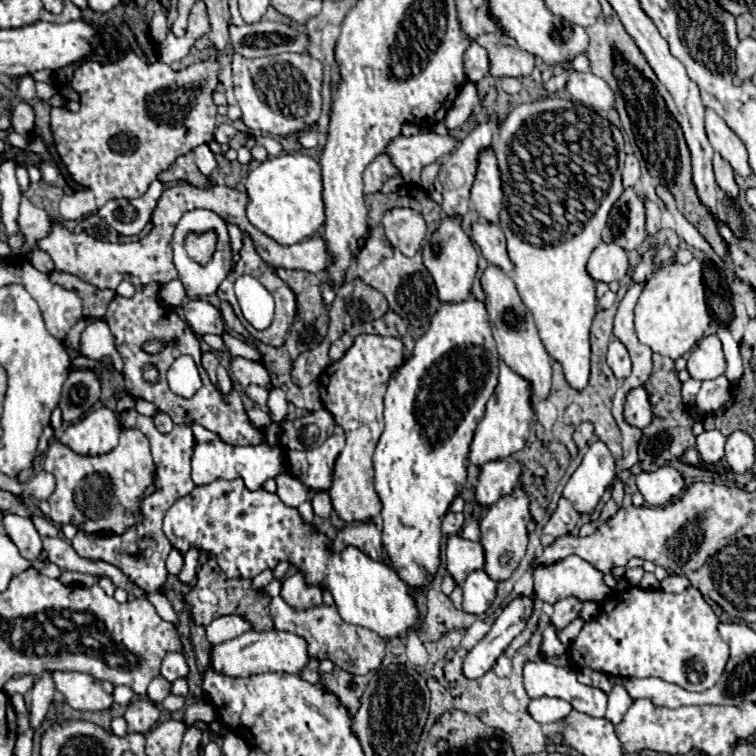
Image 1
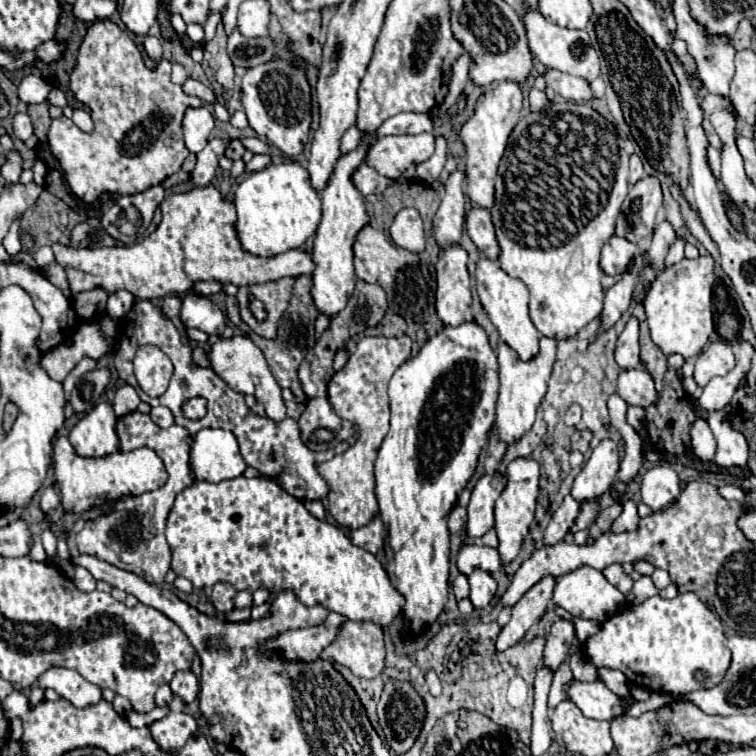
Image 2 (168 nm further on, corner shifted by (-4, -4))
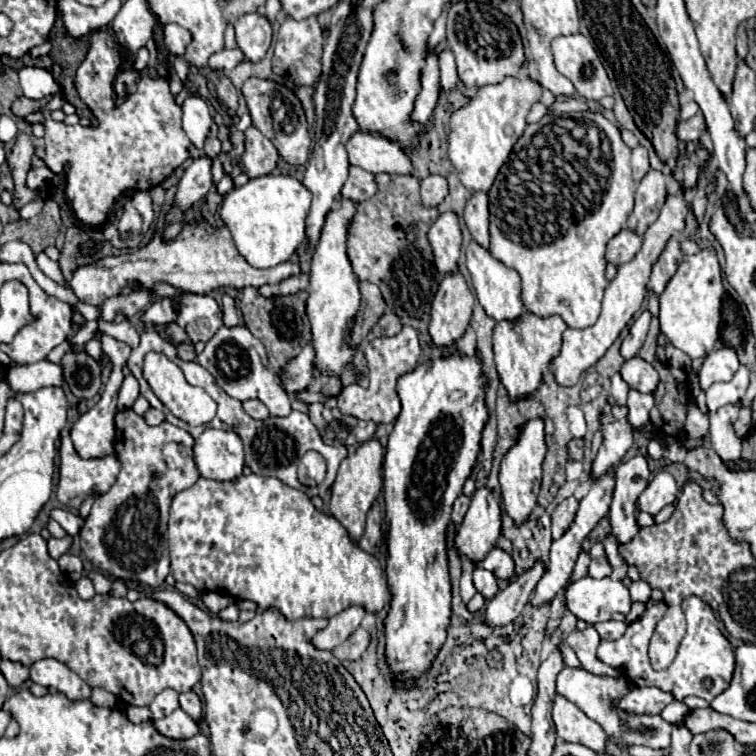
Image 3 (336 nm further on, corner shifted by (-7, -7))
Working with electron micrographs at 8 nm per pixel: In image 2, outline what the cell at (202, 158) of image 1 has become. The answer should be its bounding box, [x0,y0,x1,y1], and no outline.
[182,107,214,153]

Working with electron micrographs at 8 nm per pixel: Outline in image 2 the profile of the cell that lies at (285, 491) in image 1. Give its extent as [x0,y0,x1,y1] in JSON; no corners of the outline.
[208,335,286,421]

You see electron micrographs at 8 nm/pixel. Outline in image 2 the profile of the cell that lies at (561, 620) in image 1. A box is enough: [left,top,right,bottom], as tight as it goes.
[544,619,574,673]

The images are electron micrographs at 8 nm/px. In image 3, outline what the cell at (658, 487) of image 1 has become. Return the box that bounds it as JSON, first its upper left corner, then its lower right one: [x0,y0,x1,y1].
[639,470,679,516]

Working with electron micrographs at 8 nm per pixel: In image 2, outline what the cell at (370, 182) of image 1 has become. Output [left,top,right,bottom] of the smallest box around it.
[352,165,388,197]

